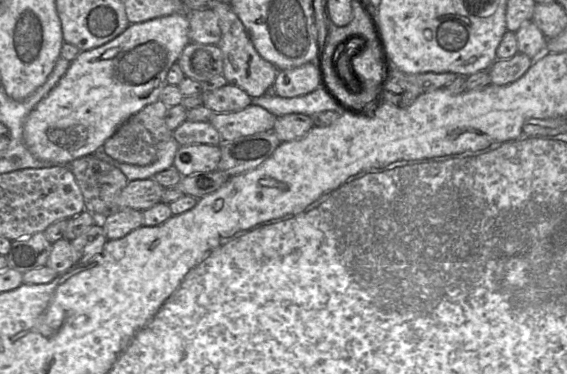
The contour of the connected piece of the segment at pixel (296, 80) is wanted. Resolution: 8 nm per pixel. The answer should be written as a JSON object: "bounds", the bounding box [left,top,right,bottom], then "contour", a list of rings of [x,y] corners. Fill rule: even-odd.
{"bounds":[273,60,319,98],"contour":[[[315,60],[295,68],[278,69],[273,84],[276,95],[284,98],[309,94],[319,85],[319,72]]]}

